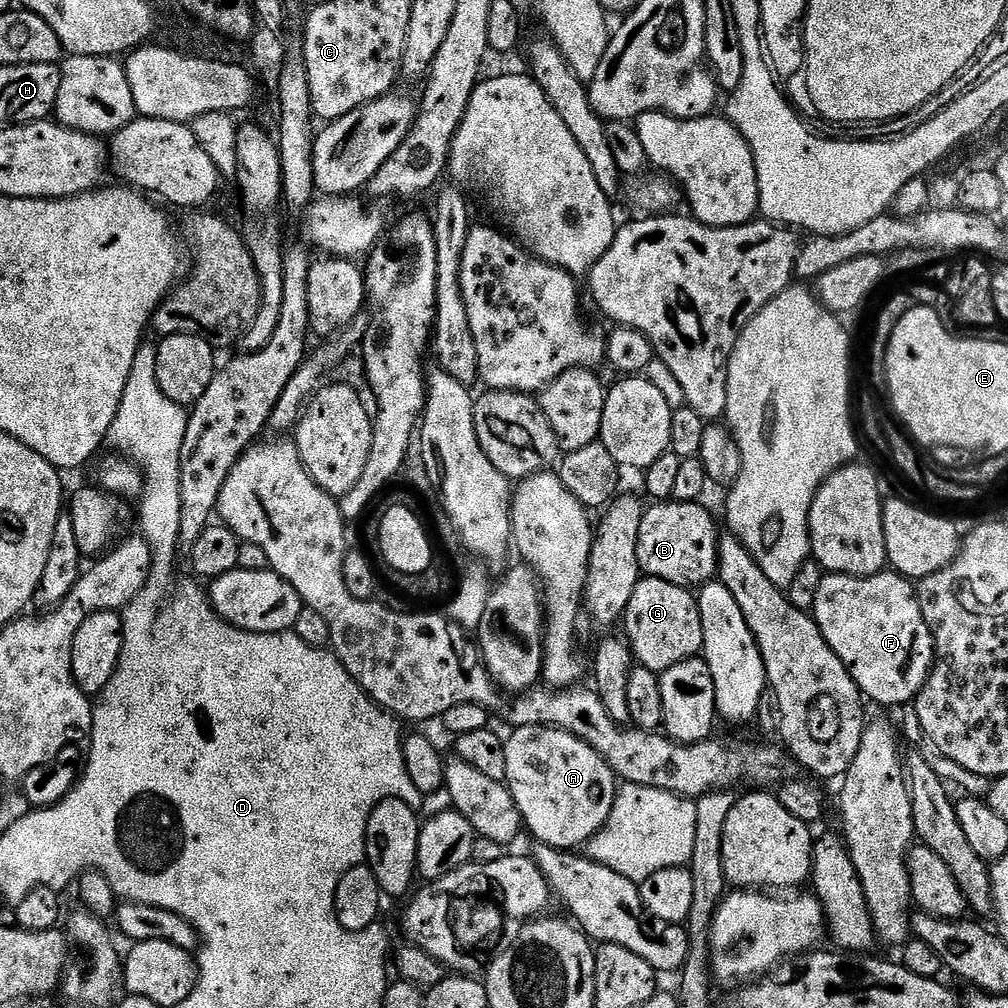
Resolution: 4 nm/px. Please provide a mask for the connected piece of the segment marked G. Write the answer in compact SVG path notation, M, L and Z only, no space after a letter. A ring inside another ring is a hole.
M653 576L641 579L640 585L628 603L628 611L622 617L622 625L628 631L627 643L639 667L663 674L687 660L697 659L704 650L704 631L697 597L674 582L659 580Z

